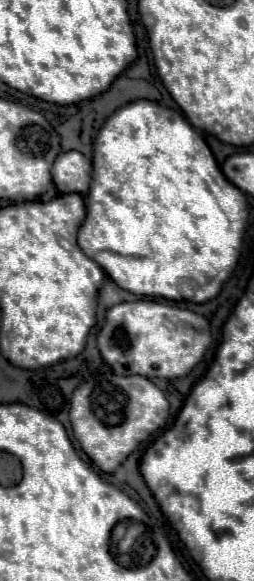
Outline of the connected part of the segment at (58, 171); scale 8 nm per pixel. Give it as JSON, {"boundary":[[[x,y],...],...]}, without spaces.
{"boundary":[[[80,151],[60,153],[52,167],[52,179],[60,193],[88,193],[90,185],[90,161]]]}

